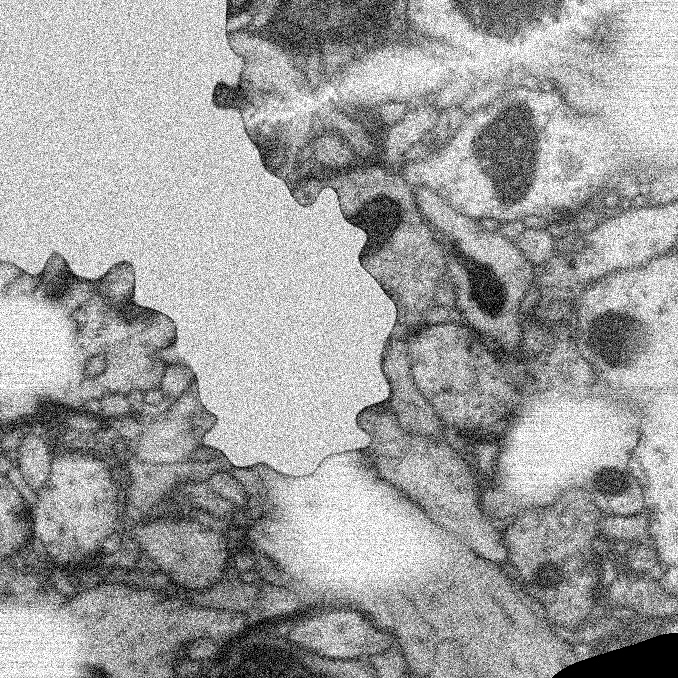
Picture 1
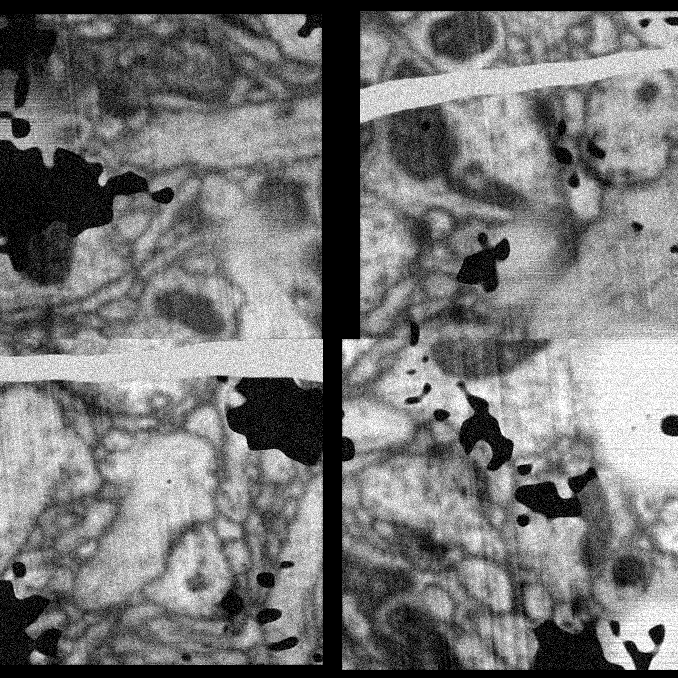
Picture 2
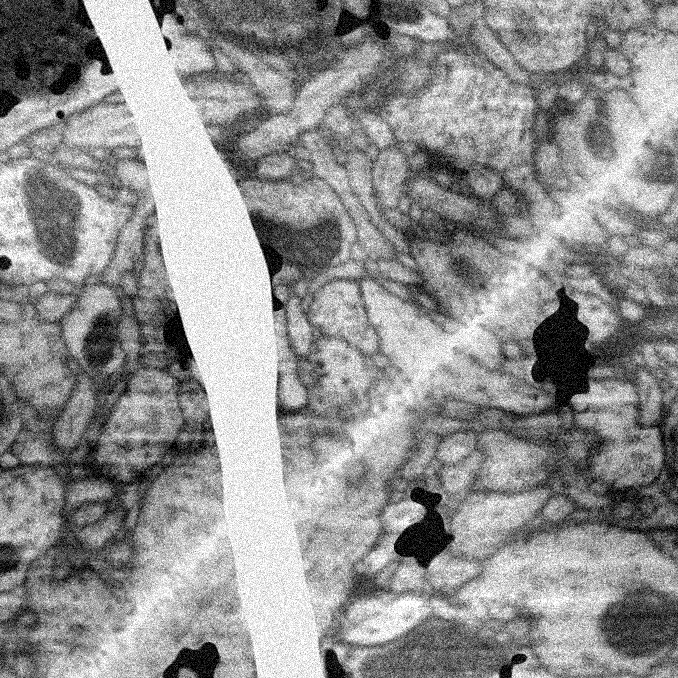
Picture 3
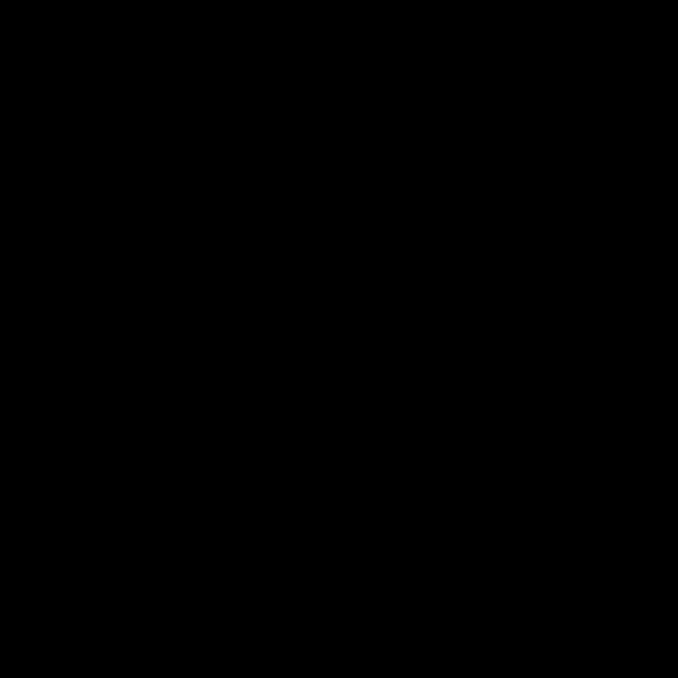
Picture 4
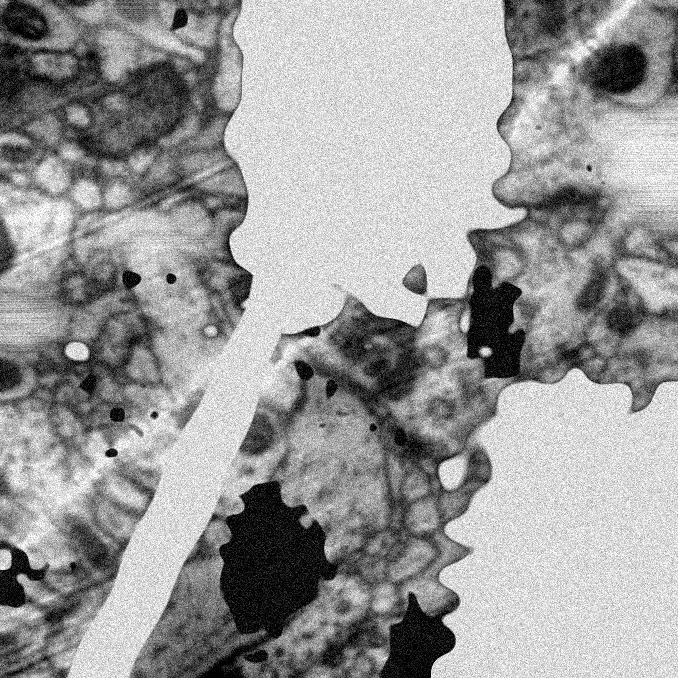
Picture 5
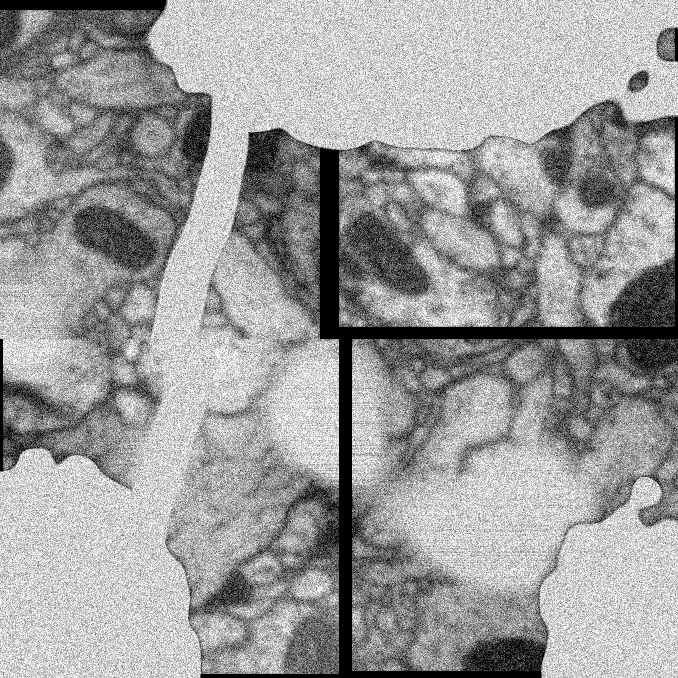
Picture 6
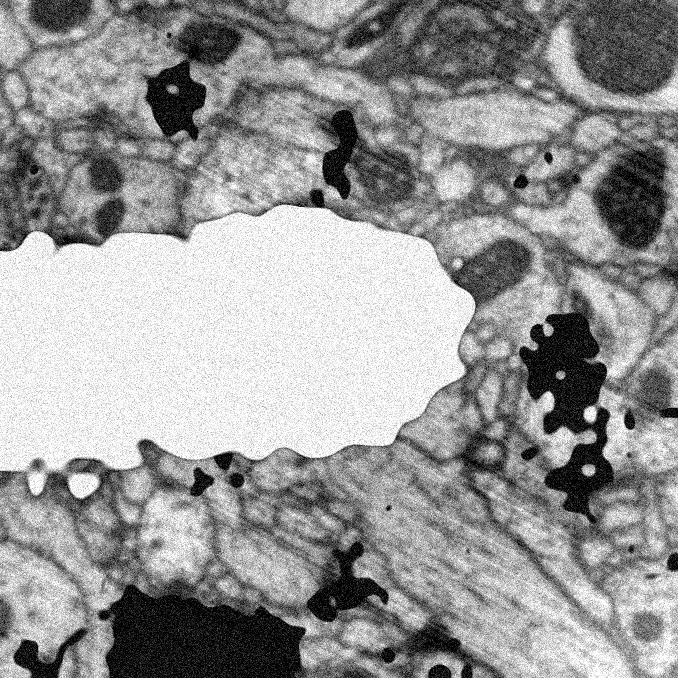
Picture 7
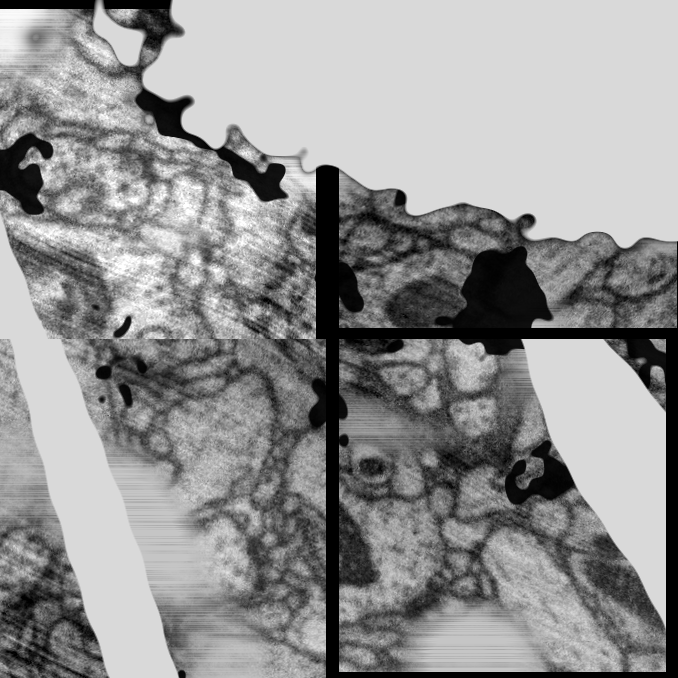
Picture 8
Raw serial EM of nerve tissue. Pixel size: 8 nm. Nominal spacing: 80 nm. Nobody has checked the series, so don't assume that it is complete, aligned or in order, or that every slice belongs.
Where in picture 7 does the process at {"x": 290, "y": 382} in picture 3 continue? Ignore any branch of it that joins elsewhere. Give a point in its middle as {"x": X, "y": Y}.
{"x": 489, "y": 394}

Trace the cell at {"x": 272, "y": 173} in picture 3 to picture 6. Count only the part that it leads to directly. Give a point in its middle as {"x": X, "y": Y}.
{"x": 150, "y": 136}

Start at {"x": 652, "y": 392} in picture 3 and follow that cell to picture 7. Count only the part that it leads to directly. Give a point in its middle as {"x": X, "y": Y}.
{"x": 137, "y": 481}

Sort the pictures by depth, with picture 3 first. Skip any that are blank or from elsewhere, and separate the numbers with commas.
3, 1, 7, 6, 2, 5, 8

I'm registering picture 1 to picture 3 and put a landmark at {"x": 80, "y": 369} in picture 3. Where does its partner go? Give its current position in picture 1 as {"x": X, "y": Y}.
{"x": 512, "y": 312}

